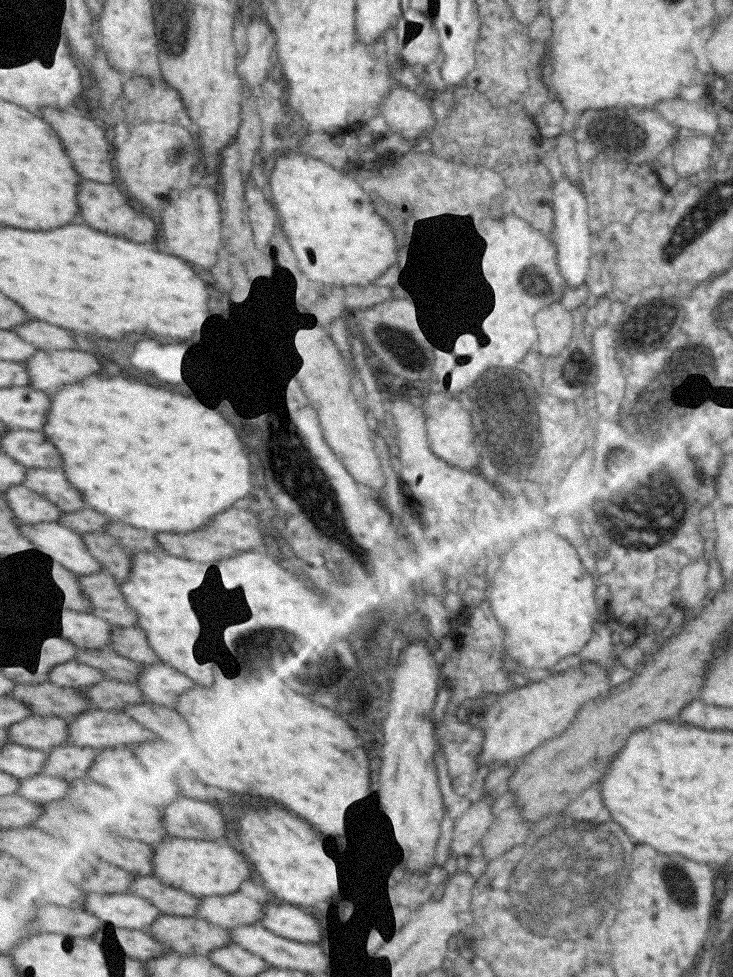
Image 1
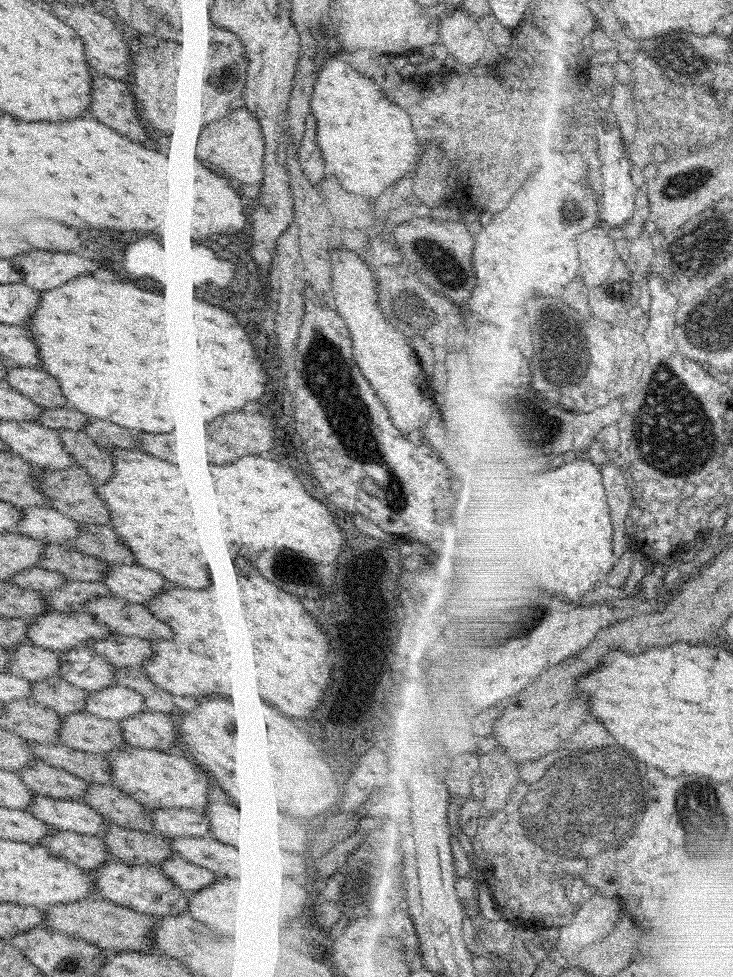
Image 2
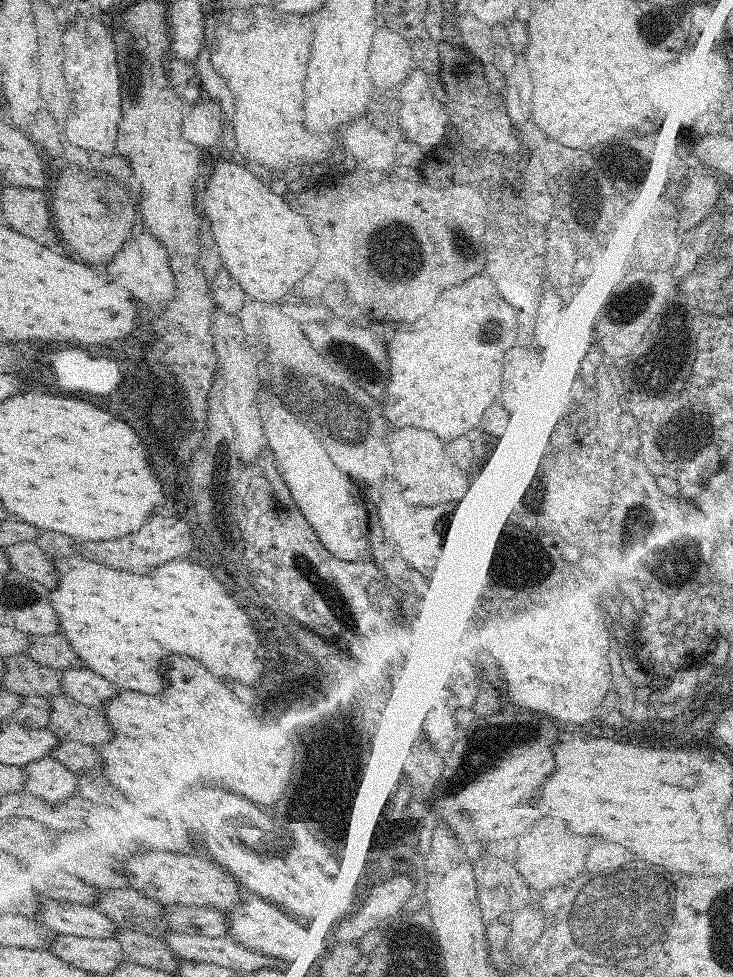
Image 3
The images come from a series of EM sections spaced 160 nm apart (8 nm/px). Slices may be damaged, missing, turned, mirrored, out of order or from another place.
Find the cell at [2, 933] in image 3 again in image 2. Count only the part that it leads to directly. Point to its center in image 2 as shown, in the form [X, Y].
[0, 823]

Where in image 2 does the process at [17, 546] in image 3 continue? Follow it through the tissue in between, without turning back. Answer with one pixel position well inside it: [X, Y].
[98, 460]

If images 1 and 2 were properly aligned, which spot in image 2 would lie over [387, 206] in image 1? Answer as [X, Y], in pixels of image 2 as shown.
[441, 126]

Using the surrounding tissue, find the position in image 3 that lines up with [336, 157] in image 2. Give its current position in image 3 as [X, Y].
[248, 264]

